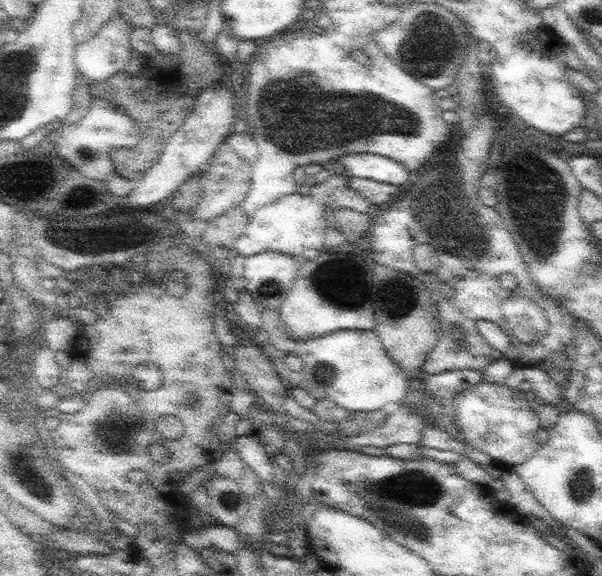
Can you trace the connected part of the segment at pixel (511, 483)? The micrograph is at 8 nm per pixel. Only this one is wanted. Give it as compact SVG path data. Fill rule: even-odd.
M500 465L502 474L500 479L503 480L505 488L510 492L510 502L513 508L522 514L536 516L540 520L544 520L546 526L551 528L560 528L561 522L556 520L532 494L532 491L526 486L525 482L521 480L518 473L511 465Z

